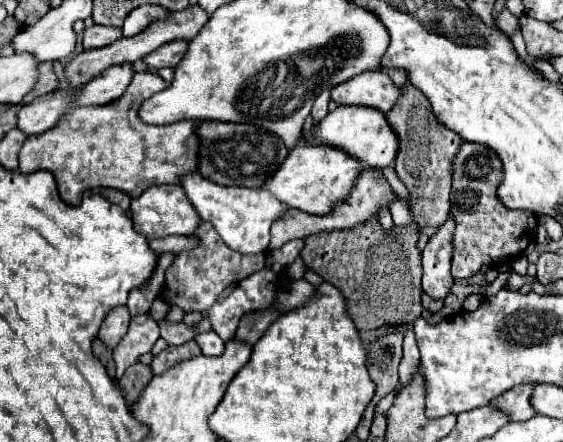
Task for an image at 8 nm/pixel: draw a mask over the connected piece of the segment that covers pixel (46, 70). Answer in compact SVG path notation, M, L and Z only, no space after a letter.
M43 62L39 64L39 82L35 82L35 88L23 98L21 104L27 104L31 100L35 100L37 96L41 94L47 94L47 92L53 92L59 88L59 82L57 82L57 76L53 72L53 62Z

